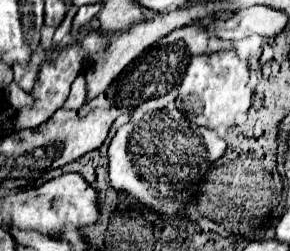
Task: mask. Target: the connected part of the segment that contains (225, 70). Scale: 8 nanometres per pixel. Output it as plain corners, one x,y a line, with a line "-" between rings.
234,48
212,52
206,56
194,56
188,62
184,80
180,82
180,94
176,98
176,108
194,124
206,128
230,128
240,112
250,108
252,90
248,88
248,62
238,58

